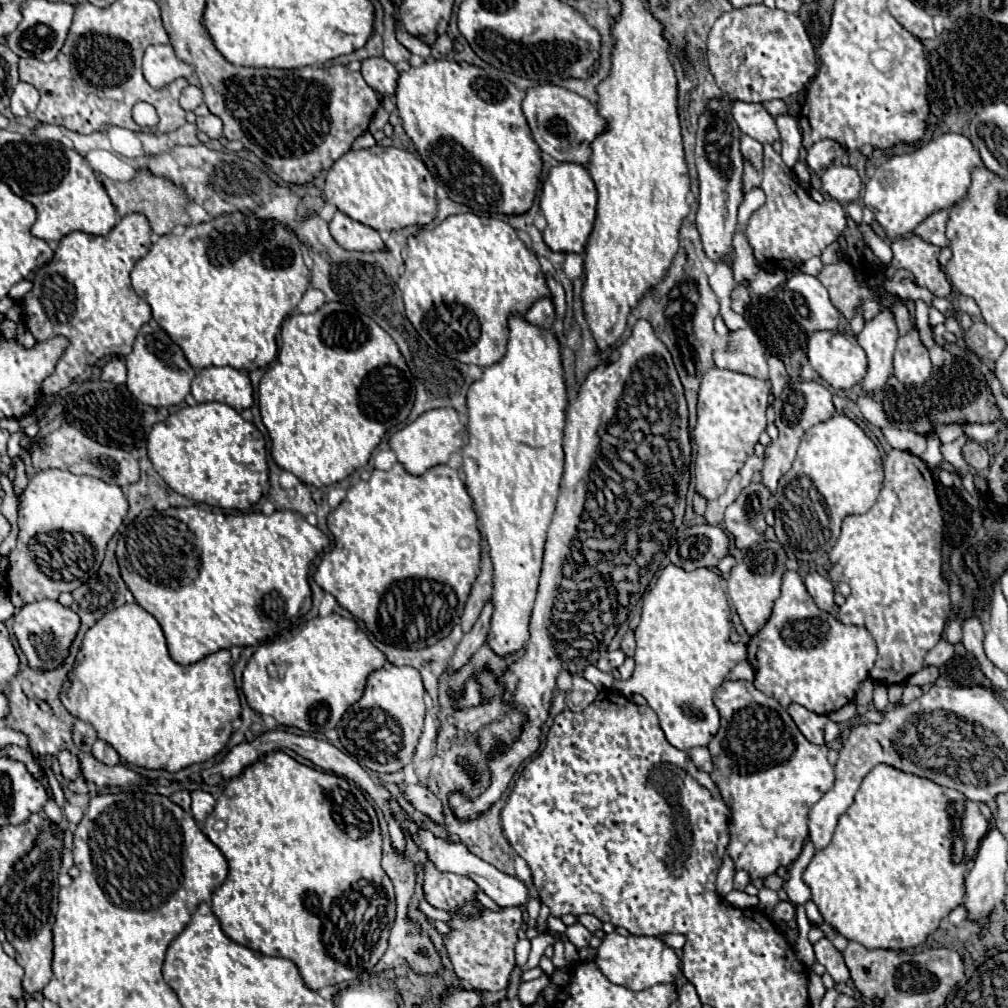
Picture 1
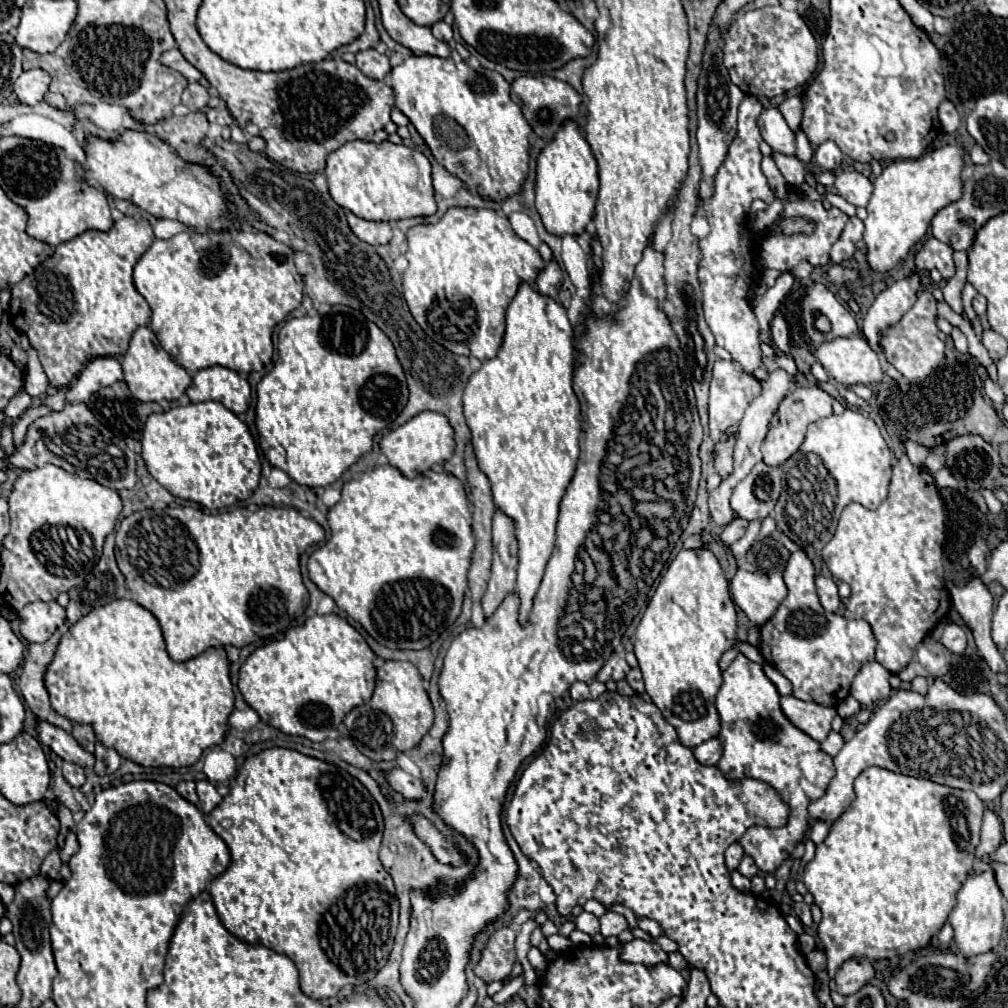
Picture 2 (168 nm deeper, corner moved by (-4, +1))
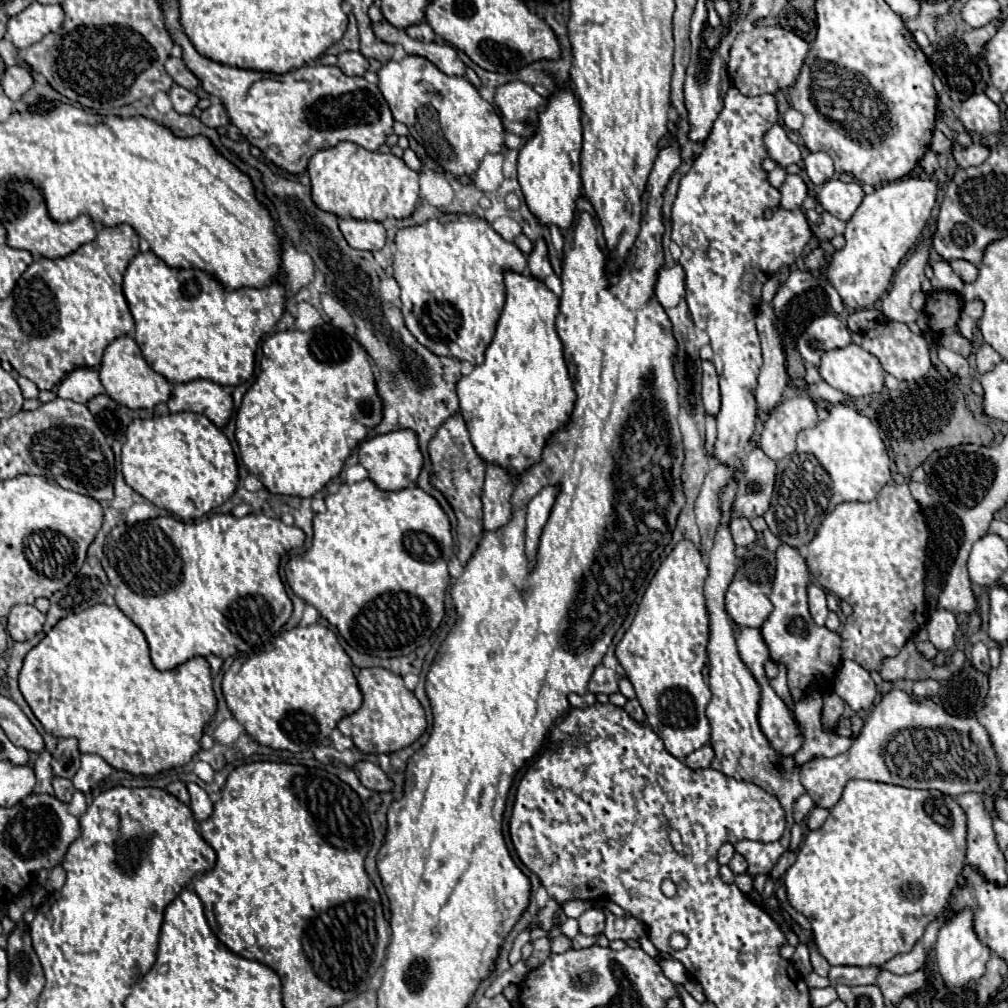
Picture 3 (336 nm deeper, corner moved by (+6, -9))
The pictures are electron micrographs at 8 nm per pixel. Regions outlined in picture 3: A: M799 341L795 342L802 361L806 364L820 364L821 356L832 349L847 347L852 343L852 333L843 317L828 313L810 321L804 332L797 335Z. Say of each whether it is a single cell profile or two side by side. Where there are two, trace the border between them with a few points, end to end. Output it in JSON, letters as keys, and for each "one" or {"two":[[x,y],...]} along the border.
{"A":"one"}

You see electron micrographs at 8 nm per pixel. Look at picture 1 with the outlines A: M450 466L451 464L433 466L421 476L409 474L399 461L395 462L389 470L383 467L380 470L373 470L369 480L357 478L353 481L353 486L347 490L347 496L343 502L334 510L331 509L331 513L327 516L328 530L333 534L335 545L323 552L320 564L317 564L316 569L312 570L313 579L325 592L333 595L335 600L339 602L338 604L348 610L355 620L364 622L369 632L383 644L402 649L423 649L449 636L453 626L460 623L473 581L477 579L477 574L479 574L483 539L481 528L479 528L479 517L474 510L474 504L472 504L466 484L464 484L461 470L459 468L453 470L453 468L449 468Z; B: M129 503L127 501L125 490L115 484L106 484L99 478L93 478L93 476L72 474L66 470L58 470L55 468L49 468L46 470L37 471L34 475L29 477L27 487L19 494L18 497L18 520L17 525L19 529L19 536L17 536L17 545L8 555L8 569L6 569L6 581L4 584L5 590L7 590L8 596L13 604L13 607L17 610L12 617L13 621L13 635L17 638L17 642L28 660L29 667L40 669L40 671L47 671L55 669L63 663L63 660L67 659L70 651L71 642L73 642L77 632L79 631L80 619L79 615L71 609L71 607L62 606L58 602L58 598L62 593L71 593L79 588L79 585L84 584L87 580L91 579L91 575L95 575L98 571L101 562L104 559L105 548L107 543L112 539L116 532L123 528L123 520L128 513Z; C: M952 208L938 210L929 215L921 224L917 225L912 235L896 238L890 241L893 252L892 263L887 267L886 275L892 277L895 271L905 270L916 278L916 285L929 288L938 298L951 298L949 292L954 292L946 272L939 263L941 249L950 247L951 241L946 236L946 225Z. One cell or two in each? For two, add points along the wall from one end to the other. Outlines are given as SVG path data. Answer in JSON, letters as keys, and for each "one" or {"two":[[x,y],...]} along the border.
{"A":"one","B":{"two":[[57,600],[45,598],[30,601],[17,610]]},"C":{"two":[[914,233],[928,241],[941,248]]}}

